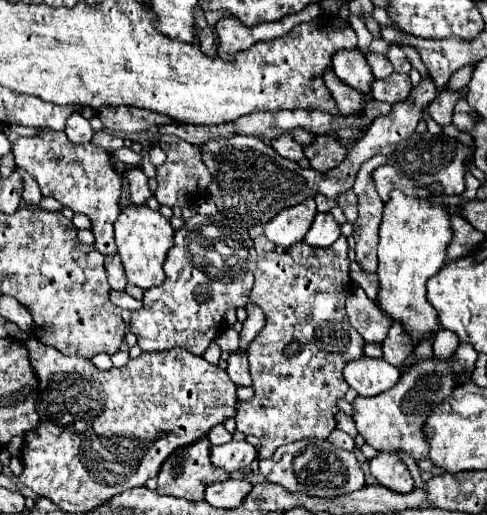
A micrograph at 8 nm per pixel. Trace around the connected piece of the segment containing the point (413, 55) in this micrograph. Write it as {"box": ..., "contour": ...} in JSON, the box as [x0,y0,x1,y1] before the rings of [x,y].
{"box":[397,45,429,79],"contour":[[[397,45],[397,47],[405,53],[405,57],[409,59],[409,63],[413,65],[413,69],[417,69],[417,71],[421,73],[421,79],[429,79],[429,71],[427,71],[427,67],[421,63],[419,51],[413,49],[413,47],[409,47],[409,45]]]}

